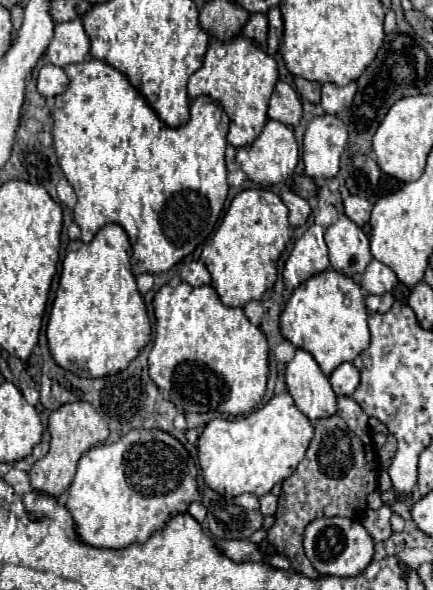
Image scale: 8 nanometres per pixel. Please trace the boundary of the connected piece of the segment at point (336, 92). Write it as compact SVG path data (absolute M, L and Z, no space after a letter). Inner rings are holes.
M351 81L349 85L345 87L339 87L339 85L333 85L333 83L325 83L323 85L323 93L321 93L321 107L325 109L325 113L339 113L343 109L347 109L353 101L353 95L355 95L355 81Z

